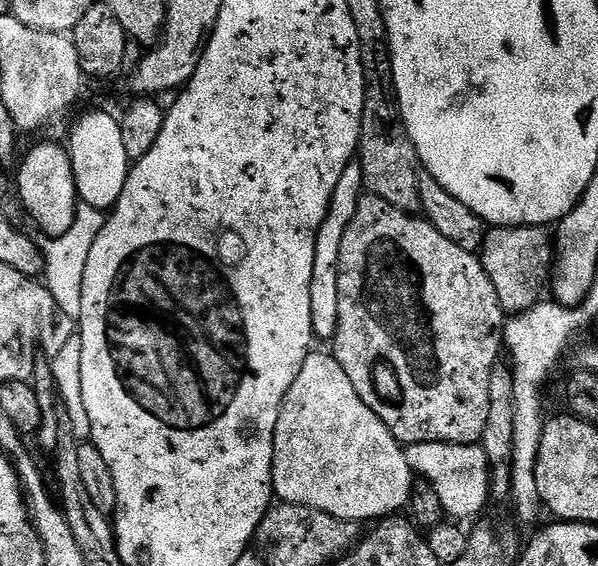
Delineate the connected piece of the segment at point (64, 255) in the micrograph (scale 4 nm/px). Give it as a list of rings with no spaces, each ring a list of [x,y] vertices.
[[[79,203],[75,210],[75,218],[72,226],[59,237],[49,237],[41,241],[40,247],[45,264],[44,283],[52,294],[54,307],[65,316],[71,318],[80,317],[80,302],[84,290],[84,266],[88,266],[88,254],[92,254],[92,246],[100,230],[104,230],[107,213],[90,206]]]

